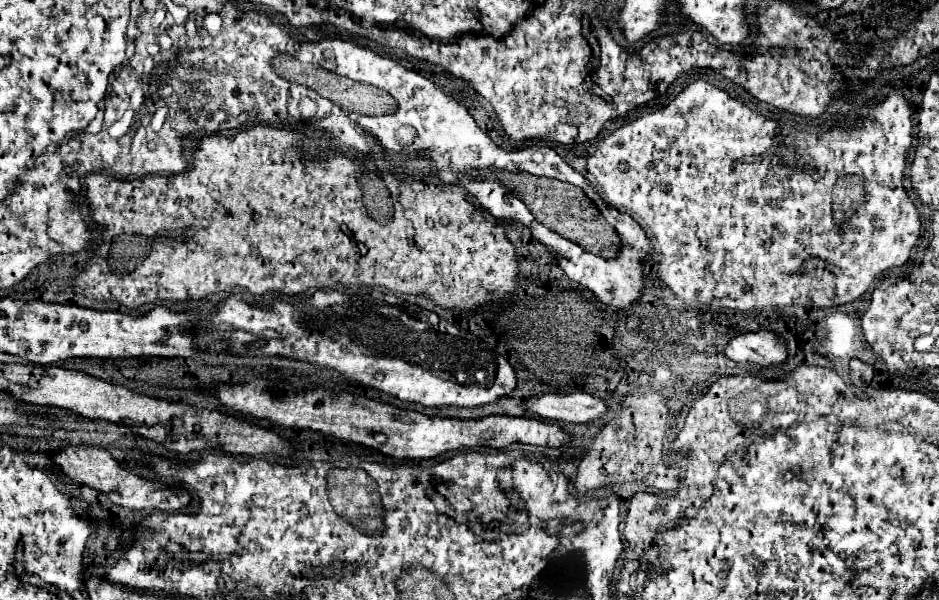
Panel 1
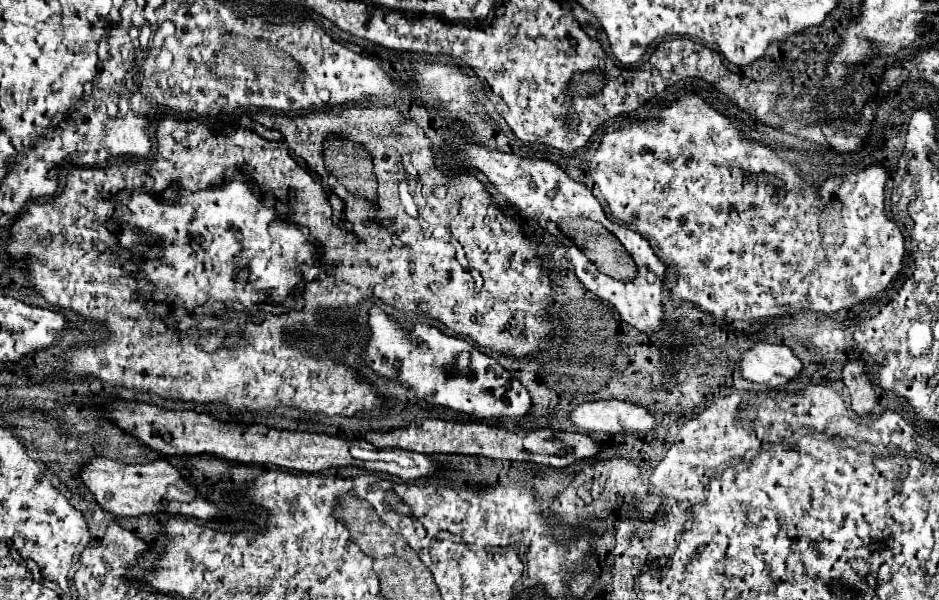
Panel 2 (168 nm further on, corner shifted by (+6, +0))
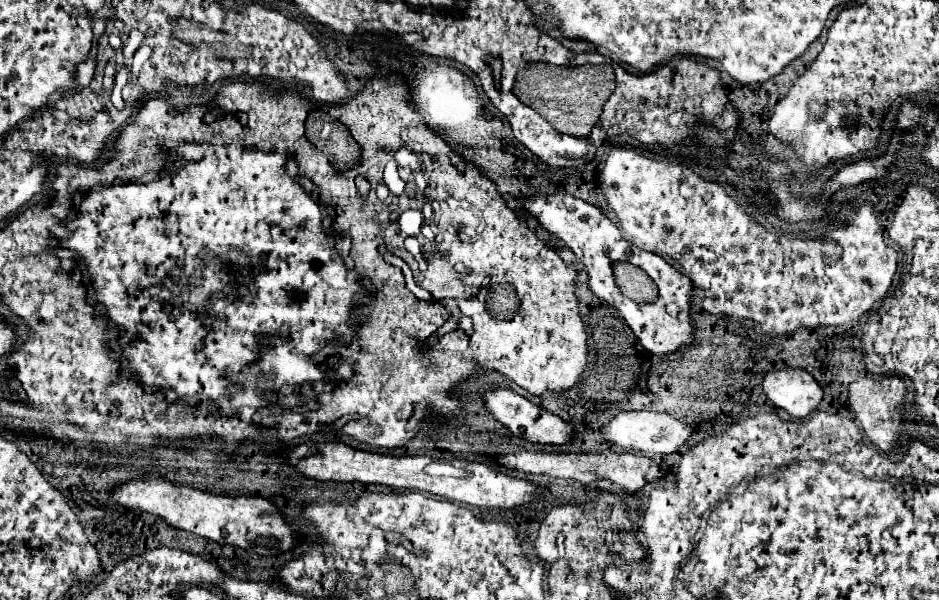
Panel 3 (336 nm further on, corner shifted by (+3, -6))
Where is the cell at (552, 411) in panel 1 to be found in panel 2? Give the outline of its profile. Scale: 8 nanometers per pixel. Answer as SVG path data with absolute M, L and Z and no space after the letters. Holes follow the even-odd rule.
M620 400L584 402L568 416L572 424L584 432L630 432L646 436L656 428L652 414L644 406Z

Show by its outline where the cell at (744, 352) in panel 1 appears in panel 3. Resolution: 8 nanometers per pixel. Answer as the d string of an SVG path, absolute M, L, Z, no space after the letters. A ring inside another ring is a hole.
M783 368L765 374L763 390L777 408L787 410L797 420L807 418L823 400L821 386L809 372L799 368Z

